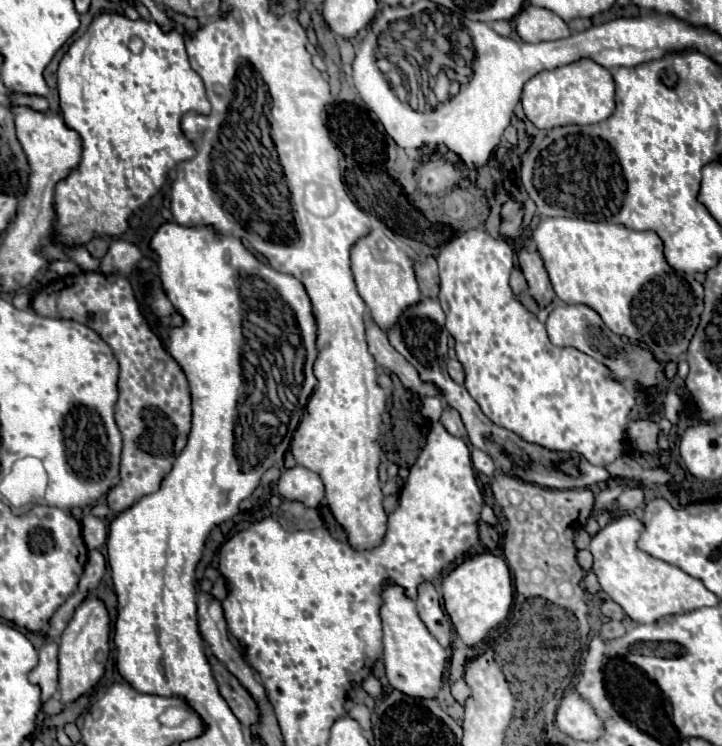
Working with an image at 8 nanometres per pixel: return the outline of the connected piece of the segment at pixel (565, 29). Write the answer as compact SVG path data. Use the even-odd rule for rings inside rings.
M528 5L518 13L516 33L526 43L556 41L556 39L564 39L572 35L568 23L562 17L534 5Z

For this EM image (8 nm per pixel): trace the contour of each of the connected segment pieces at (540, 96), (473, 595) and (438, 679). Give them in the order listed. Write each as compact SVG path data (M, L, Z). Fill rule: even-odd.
M580 59L552 71L540 71L534 75L522 91L522 107L526 117L538 129L552 129L560 125L592 125L606 121L614 109L614 79L610 69L598 65L592 59Z
M492 553L474 555L442 579L442 595L444 607L460 639L460 647L454 651L450 661L450 679L458 679L464 675L466 663L480 653L480 645L484 643L484 639L506 621L514 601L512 575L502 557Z
M390 585L384 591L380 617L384 625L384 665L390 687L410 697L436 699L438 691L442 689L448 653L420 621L416 603L404 595L404 589L400 589L398 585Z

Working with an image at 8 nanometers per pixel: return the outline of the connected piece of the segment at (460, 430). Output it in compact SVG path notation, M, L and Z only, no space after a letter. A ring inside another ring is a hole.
M448 407L442 411L442 417L440 417L440 423L446 427L446 431L454 437L466 437L466 429L464 429L464 423L460 419L460 415L456 413L456 409Z

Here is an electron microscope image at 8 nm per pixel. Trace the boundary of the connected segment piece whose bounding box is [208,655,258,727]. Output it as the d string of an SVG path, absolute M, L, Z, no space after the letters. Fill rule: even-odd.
M208 655L208 663L212 667L212 677L214 677L216 685L218 685L220 695L224 697L224 701L228 703L232 713L238 717L238 721L244 727L250 727L252 723L258 723L256 703L252 701L248 691L238 683L238 679L226 667L222 667L218 663L218 659L214 655Z

